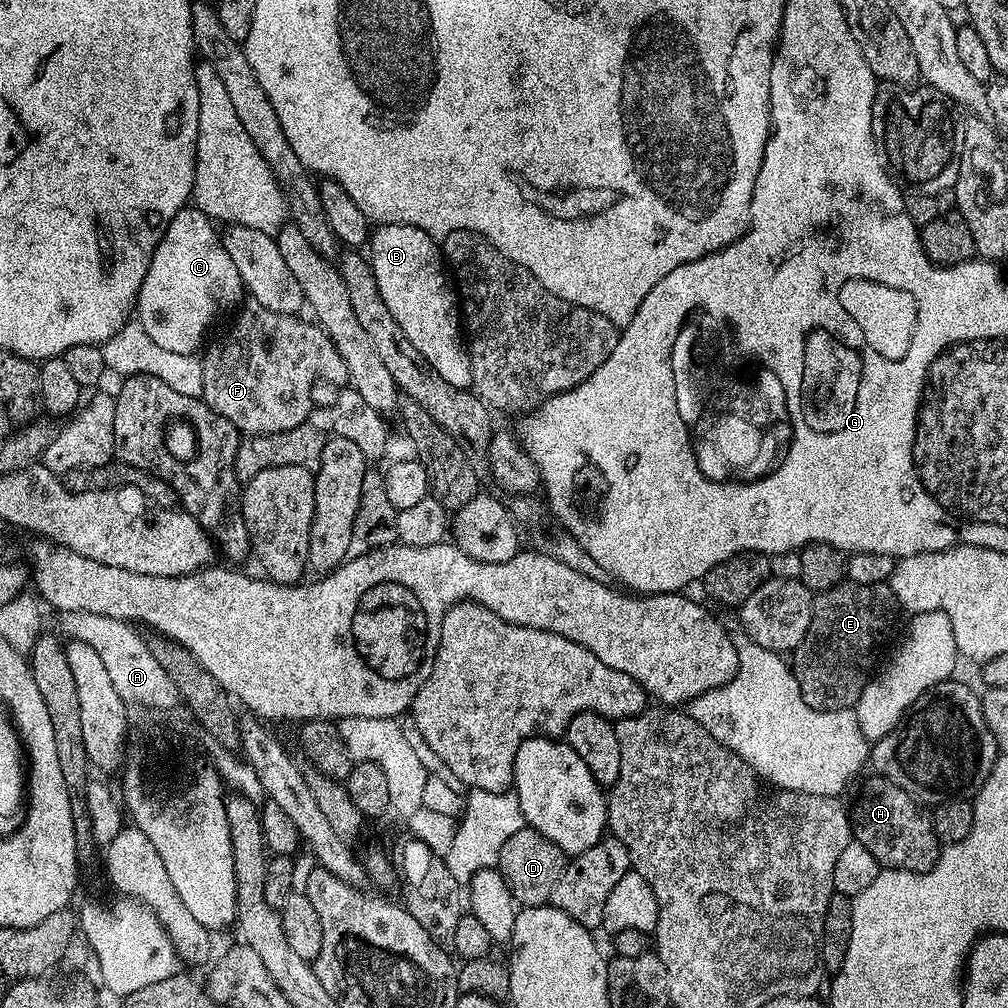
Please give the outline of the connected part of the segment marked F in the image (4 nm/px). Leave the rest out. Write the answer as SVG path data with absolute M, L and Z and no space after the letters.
M249 299L247 303L248 305L237 314L232 329L221 340L214 341L212 345L209 343L203 349L205 352L202 352L204 364L202 399L215 412L222 414L222 418L232 422L243 435L265 436L292 430L309 419L308 412L313 411L310 390L316 385L317 380L333 379L334 349L329 340L319 335L312 336L309 340L300 340L303 336L310 335L312 328L314 332L311 319L300 320L299 315L283 316L274 310L266 310L266 306L262 306L257 300Z

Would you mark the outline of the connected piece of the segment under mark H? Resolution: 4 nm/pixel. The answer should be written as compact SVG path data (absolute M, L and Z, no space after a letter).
M873 775L864 784L856 805L851 805L850 819L855 843L866 846L870 854L884 868L897 868L907 872L928 872L940 857L940 839L932 825L931 815L917 804L906 790L894 782Z

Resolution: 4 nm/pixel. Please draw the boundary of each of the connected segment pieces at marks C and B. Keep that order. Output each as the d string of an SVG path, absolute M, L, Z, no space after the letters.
M186 206L166 226L162 242L146 270L134 309L146 333L163 349L190 355L192 344L203 345L216 312L228 308L239 296L242 285L238 269L226 254L221 233L207 214L195 206Z
M381 224L371 233L371 248L370 263L378 290L382 290L382 298L390 314L394 314L394 322L402 326L402 334L414 342L414 350L418 350L450 386L471 389L472 359L462 335L458 292L446 271L441 245L420 226Z

